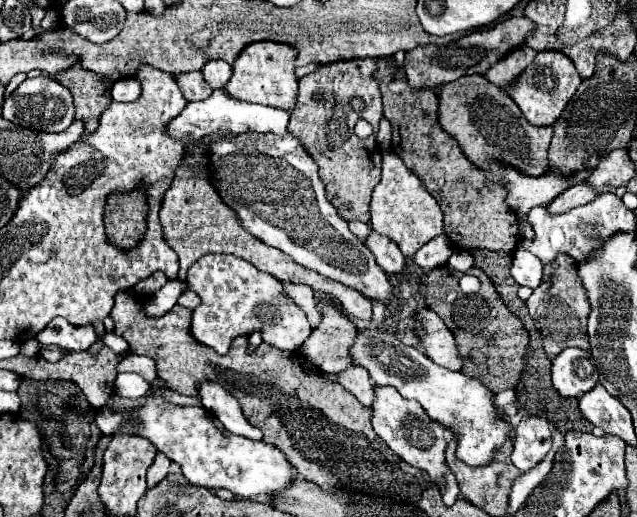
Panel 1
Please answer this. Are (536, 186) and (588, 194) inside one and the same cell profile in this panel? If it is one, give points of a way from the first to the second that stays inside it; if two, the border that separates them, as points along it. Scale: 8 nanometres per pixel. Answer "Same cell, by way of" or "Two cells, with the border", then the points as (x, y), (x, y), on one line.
Two cells, with the border (543, 206), (553, 202), (568, 187), (582, 182)

